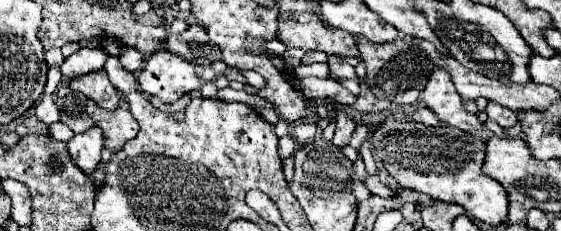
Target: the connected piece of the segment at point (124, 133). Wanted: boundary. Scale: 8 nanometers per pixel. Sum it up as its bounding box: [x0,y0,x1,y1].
[87,100,139,154]

